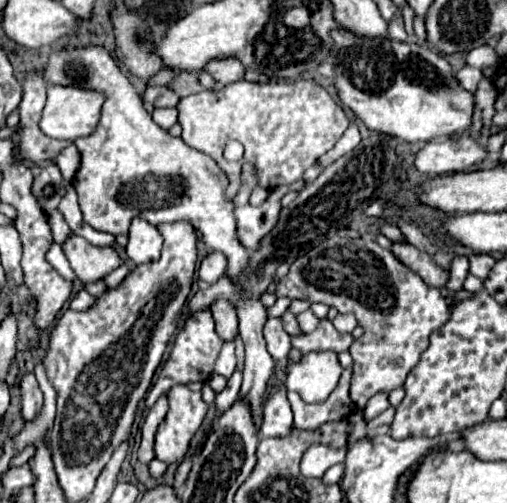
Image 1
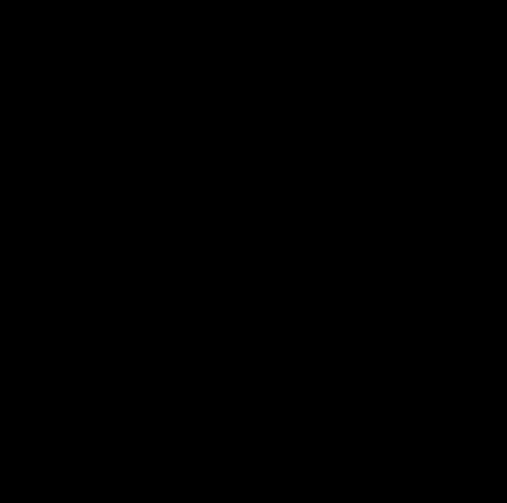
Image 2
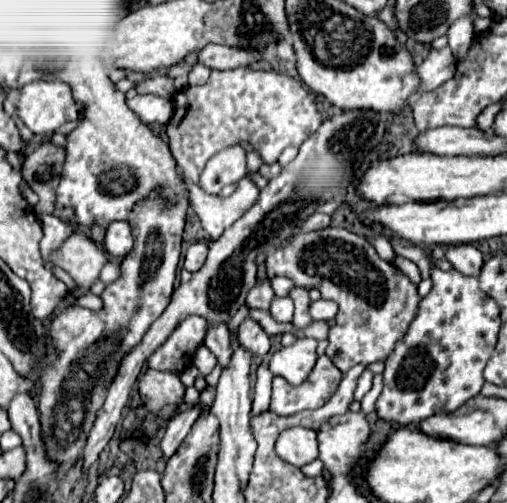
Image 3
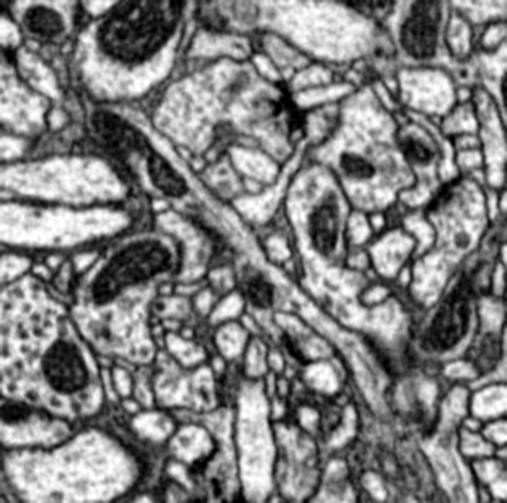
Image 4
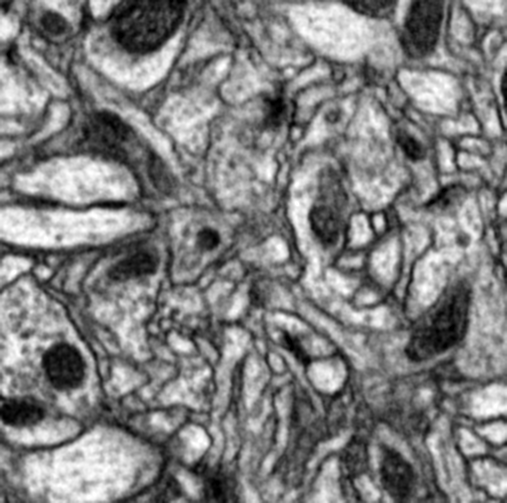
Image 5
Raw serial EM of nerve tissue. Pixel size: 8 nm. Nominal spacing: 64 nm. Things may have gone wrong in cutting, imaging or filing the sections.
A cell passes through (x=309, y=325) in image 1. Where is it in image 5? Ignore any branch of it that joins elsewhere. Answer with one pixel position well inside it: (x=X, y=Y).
(x=217, y=294)

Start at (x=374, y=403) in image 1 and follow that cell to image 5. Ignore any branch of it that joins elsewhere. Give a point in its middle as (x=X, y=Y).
(x=122, y=378)

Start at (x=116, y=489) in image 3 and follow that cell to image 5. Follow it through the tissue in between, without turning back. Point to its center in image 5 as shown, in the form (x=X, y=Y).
(x=365, y=491)

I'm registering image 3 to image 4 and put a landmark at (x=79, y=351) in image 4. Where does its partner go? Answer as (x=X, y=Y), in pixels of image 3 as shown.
(x=402, y=349)

